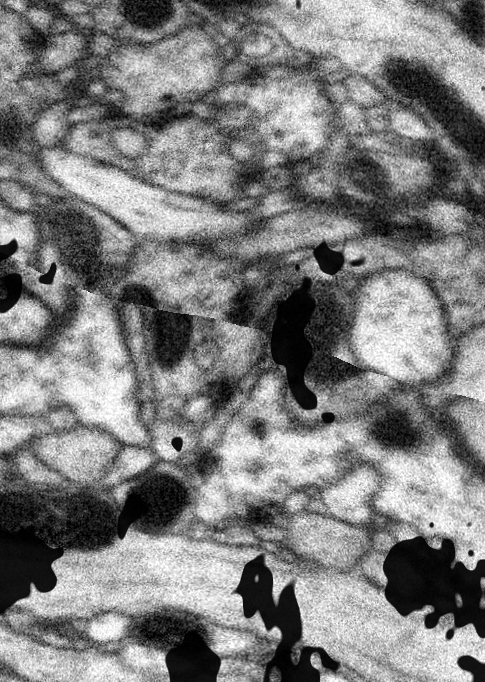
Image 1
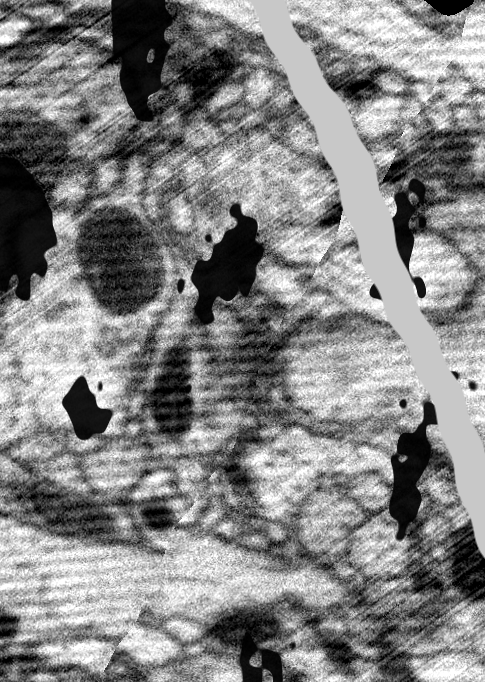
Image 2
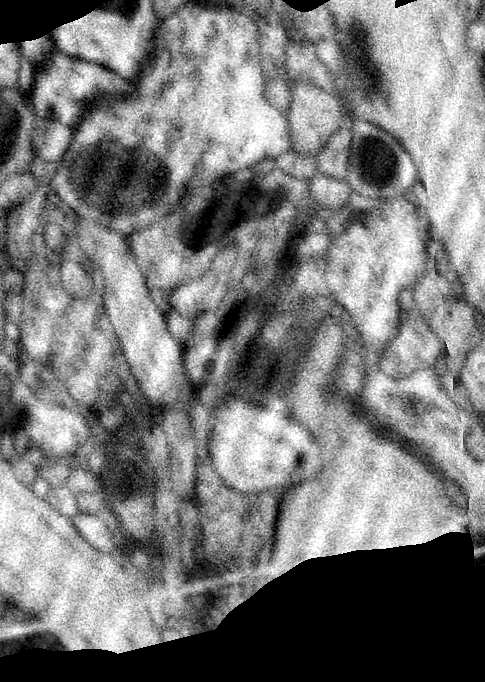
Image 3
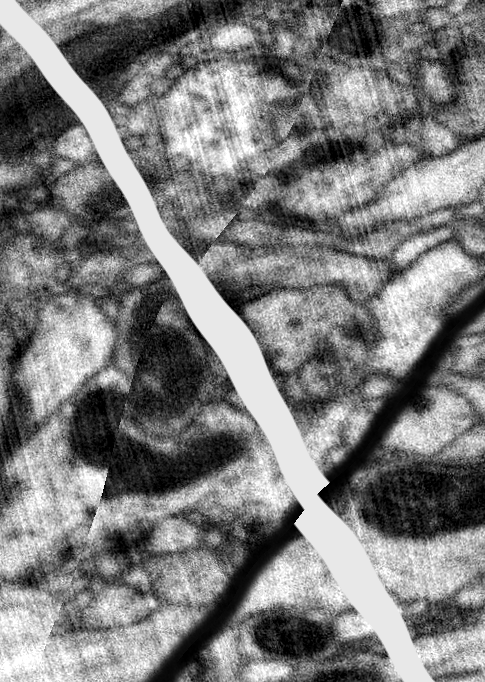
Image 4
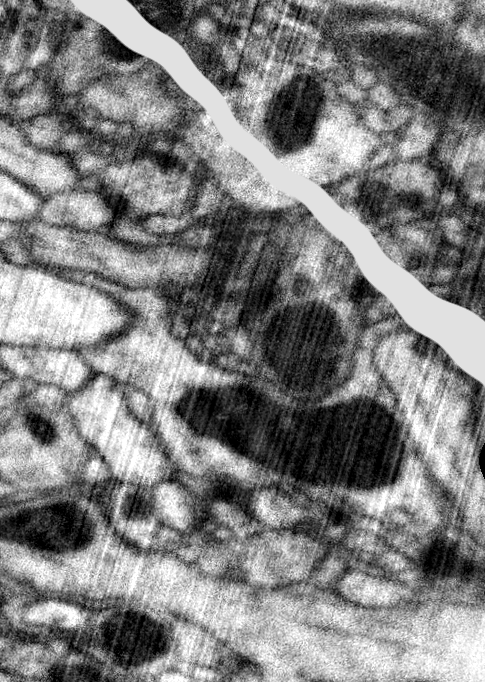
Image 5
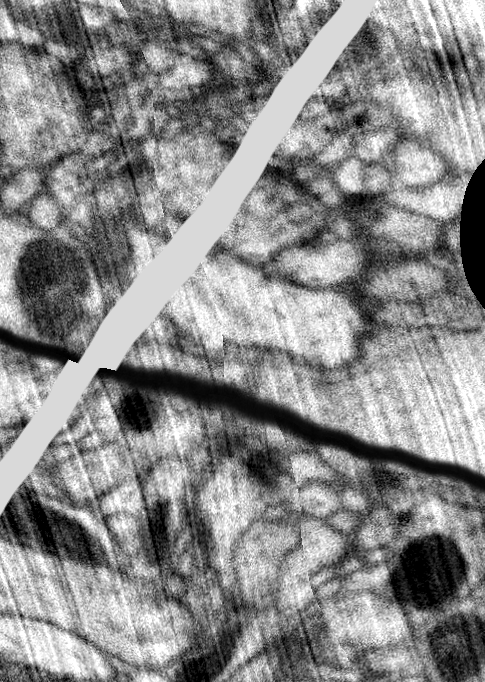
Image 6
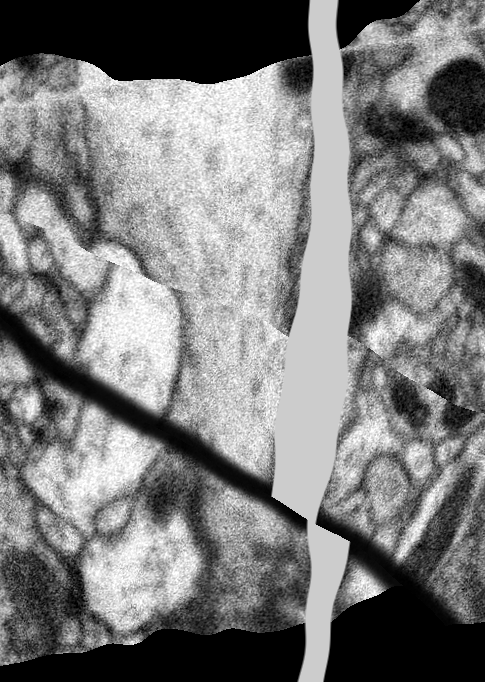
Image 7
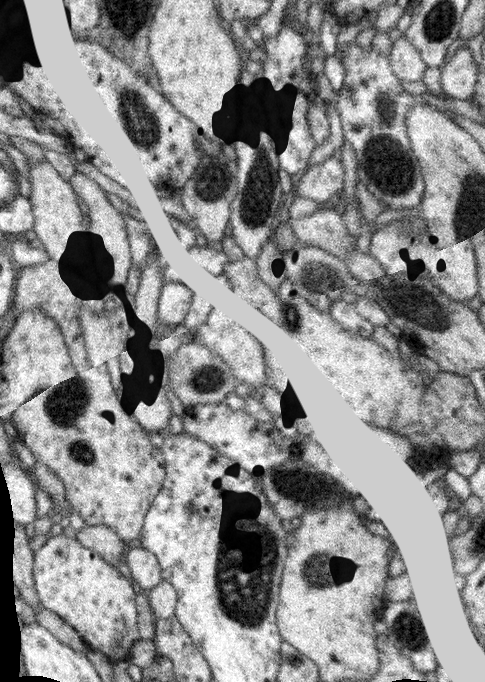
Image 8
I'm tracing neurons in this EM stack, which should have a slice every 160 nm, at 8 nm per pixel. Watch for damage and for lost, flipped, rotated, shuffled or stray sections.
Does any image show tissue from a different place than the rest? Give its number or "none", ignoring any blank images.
8

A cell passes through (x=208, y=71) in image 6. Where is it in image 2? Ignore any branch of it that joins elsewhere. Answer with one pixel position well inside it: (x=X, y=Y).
(x=259, y=84)

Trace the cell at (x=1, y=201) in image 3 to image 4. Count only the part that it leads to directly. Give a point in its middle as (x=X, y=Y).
(x=436, y=140)

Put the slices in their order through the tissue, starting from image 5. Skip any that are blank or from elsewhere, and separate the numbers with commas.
5, 4, 1, 3, 2, 6, 7

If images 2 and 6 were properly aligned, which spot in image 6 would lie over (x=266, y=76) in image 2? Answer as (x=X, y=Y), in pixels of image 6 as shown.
(x=197, y=73)

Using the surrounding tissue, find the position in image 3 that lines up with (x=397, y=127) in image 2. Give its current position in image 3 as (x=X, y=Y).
(x=63, y=456)

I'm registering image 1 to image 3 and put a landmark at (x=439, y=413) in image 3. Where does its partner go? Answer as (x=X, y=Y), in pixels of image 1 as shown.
(x=430, y=512)

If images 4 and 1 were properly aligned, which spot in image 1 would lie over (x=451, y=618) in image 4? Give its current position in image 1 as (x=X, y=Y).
(x=31, y=622)

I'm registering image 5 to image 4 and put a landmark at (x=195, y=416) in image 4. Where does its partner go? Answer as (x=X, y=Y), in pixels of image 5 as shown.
(x=271, y=386)

